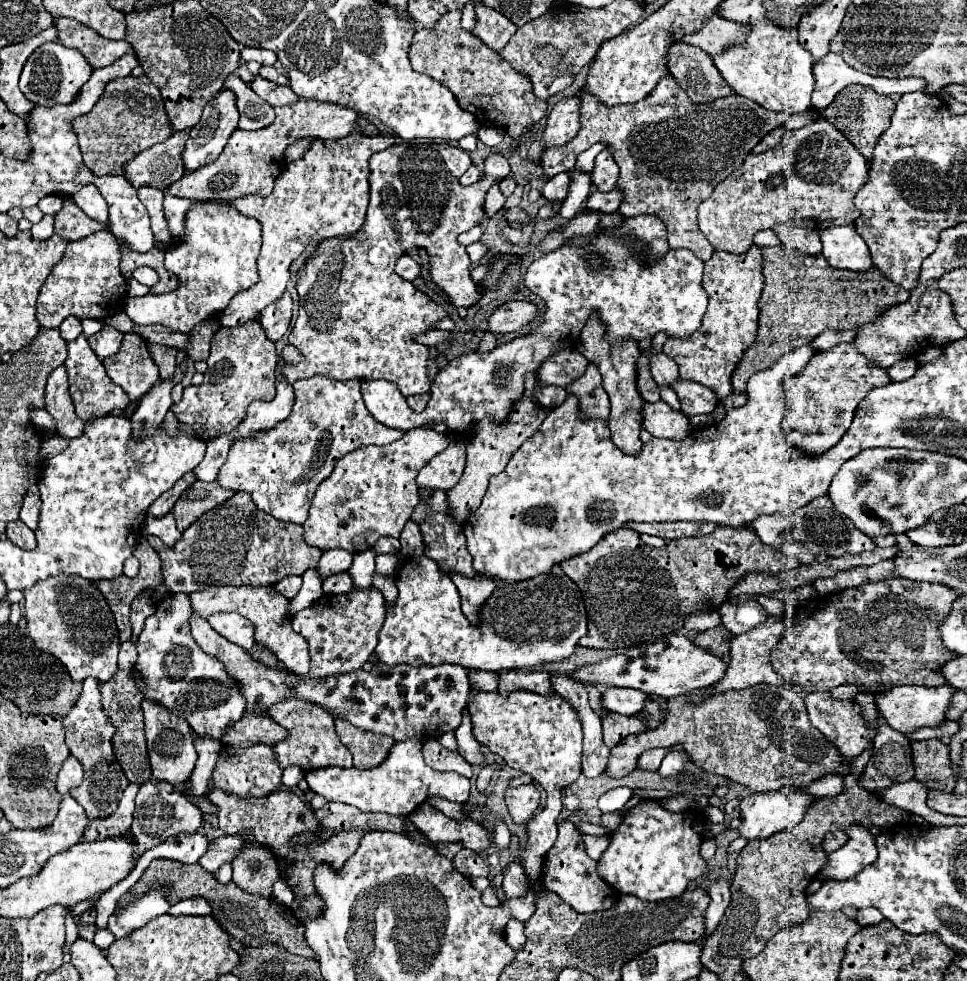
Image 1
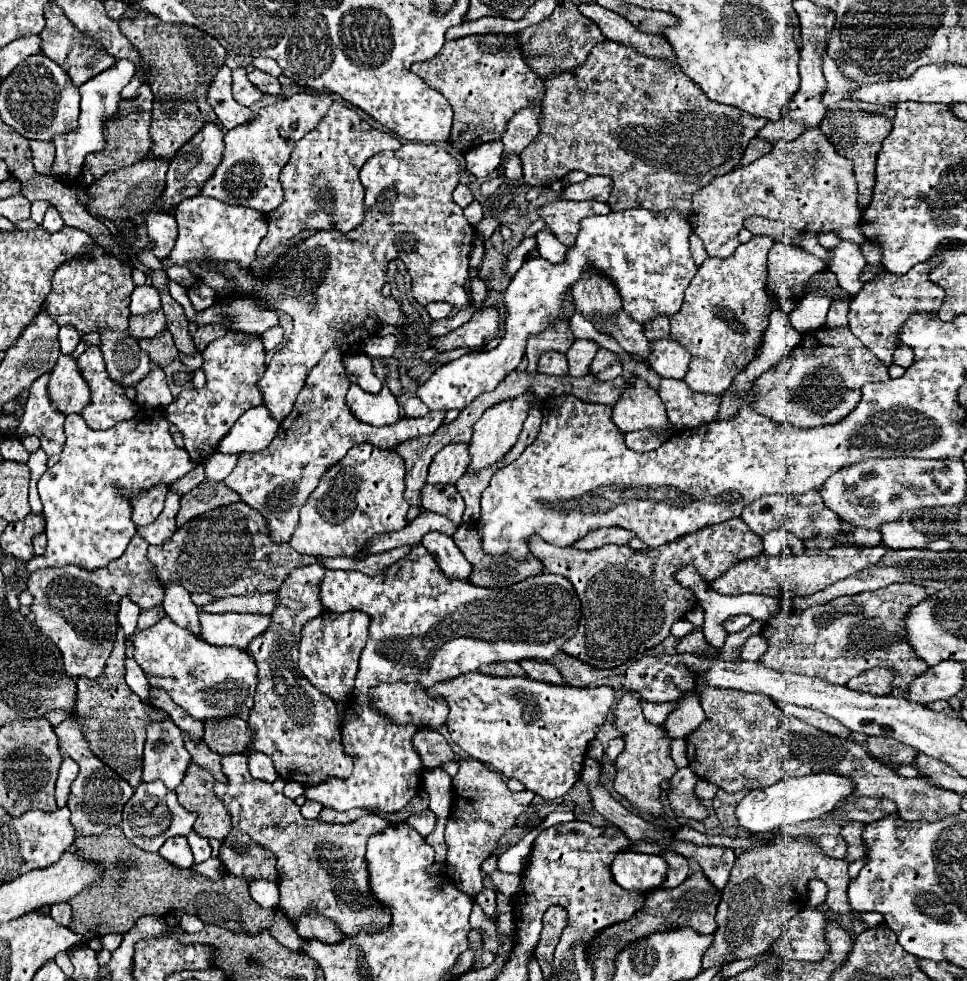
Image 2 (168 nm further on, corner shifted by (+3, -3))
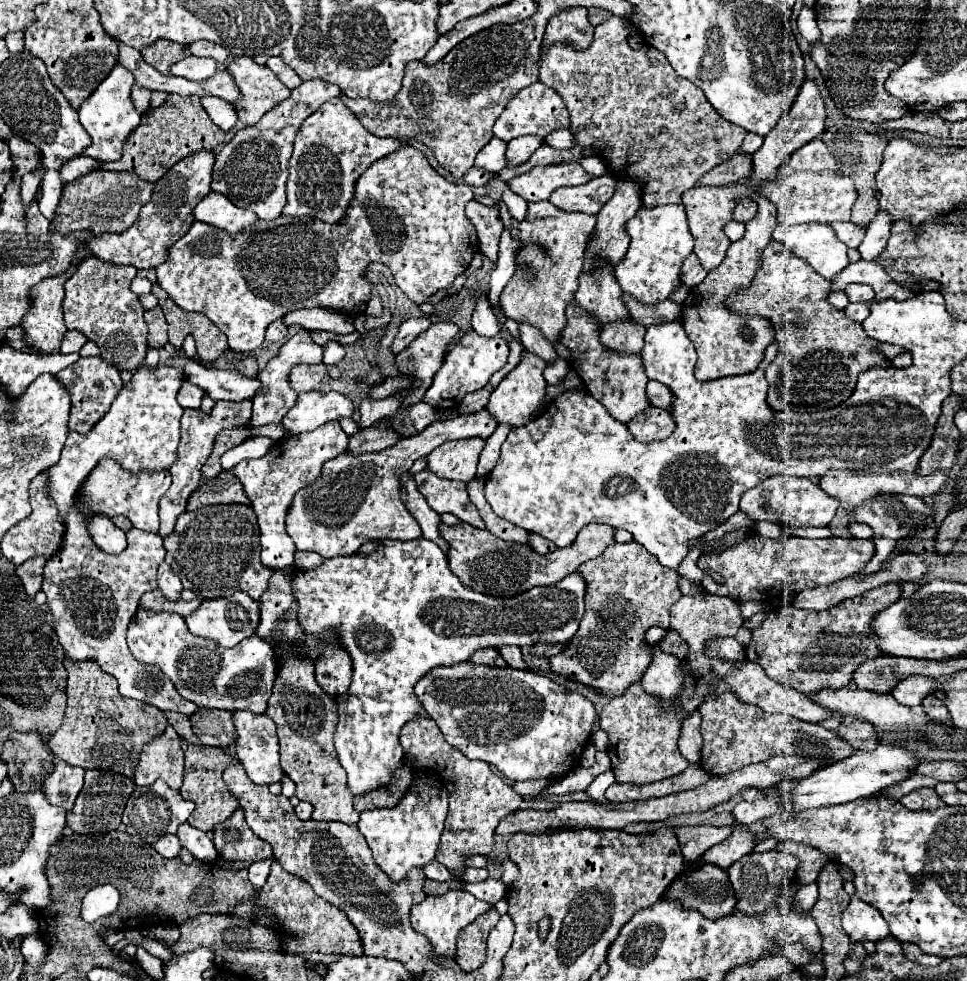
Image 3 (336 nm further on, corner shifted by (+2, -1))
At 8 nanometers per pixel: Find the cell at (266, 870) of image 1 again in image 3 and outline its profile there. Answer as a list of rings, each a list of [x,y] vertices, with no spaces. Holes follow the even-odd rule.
[[[237,808],[225,822],[213,828],[213,842],[221,858],[239,862],[257,862],[271,856],[271,846],[255,838],[253,830],[247,826],[243,808]]]

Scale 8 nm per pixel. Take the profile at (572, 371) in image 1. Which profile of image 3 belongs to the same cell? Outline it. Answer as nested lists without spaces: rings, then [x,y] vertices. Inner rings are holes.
[[[519,322],[519,334],[521,334],[521,344],[525,346],[525,350],[531,350],[533,354],[537,354],[539,358],[543,358],[545,362],[553,362],[553,358],[557,356],[551,342],[543,336],[543,332],[539,328],[535,328],[529,322]]]

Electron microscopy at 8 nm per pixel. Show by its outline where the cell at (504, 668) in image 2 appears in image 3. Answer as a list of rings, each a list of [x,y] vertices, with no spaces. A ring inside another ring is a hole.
[[[481,648],[481,650],[477,650],[469,658],[469,662],[473,662],[473,664],[487,664],[487,666],[499,666],[499,668],[507,666],[503,662],[503,658],[499,658],[499,652],[495,648]]]

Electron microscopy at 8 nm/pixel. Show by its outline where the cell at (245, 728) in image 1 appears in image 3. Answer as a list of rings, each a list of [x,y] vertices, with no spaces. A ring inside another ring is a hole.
[[[199,708],[189,716],[195,736],[203,746],[229,748],[235,742],[235,726],[231,722],[231,712]]]

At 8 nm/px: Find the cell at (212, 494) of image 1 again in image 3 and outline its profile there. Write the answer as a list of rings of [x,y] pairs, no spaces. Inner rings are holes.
[[[221,472],[219,476],[203,482],[189,498],[187,510],[195,510],[209,504],[249,504],[239,478],[233,472]]]

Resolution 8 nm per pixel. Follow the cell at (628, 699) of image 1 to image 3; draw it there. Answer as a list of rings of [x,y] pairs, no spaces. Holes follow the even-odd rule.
[[[471,662],[437,666],[415,684],[413,692],[451,746],[459,748],[471,760],[483,760],[495,766],[501,774],[515,782],[531,778],[559,778],[577,768],[581,752],[589,742],[593,722],[597,720],[595,706],[581,694],[567,692],[561,684],[547,676],[515,668],[491,668]]]

